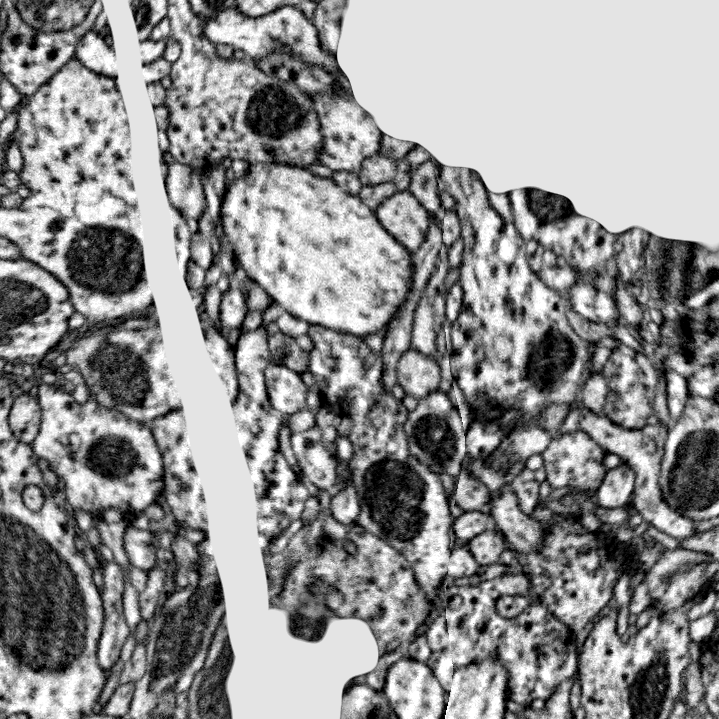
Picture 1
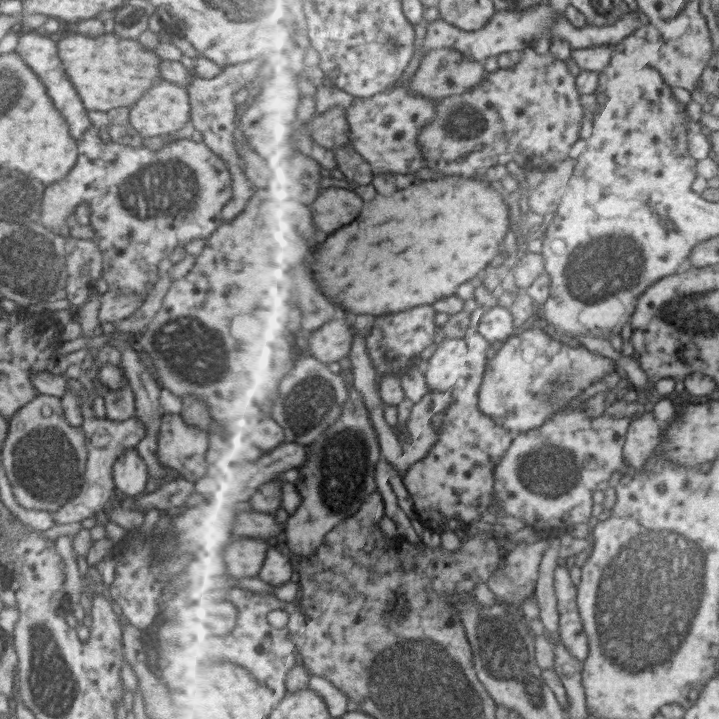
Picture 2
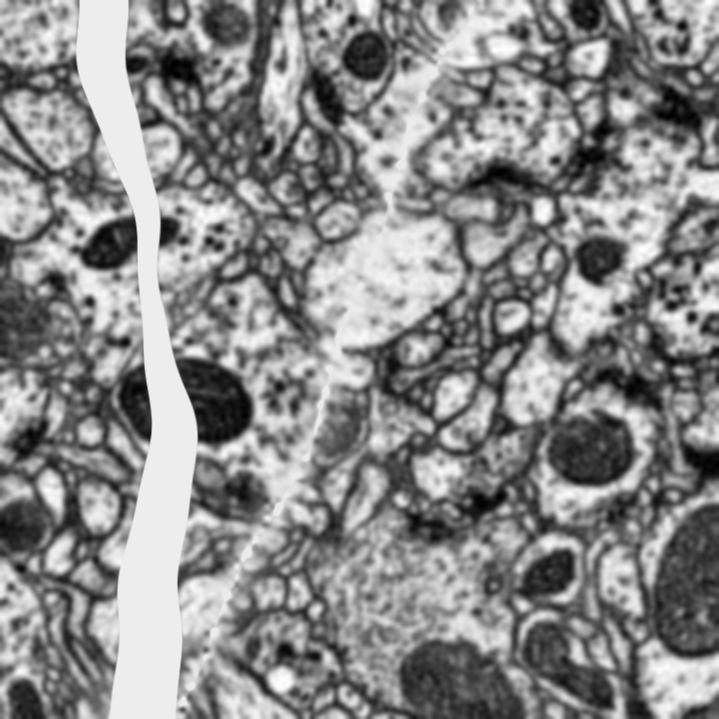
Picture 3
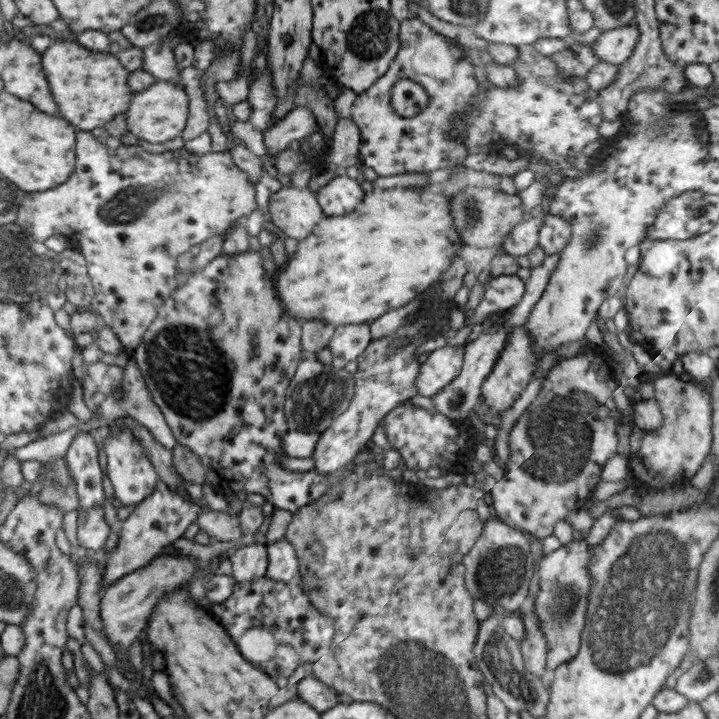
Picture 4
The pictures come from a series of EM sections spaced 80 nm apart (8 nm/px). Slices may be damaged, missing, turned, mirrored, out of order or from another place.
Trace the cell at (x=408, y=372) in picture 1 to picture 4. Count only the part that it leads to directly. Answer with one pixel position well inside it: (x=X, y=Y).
(x=349, y=342)

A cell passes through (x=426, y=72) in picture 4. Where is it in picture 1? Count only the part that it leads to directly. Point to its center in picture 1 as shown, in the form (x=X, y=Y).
(x=350, y=125)

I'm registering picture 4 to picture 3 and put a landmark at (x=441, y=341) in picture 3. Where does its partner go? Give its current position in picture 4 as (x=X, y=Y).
(x=439, y=312)

